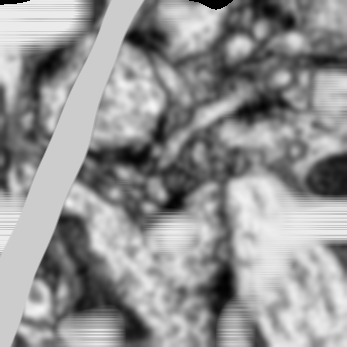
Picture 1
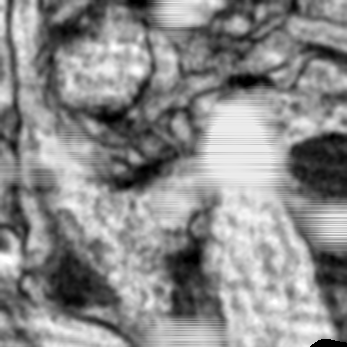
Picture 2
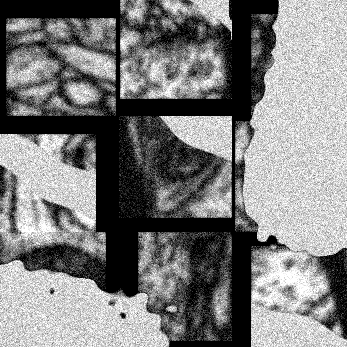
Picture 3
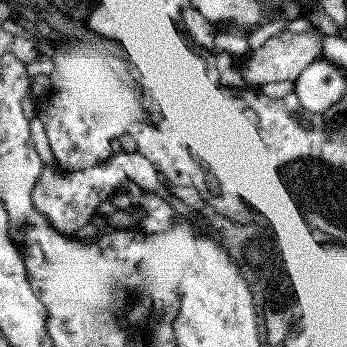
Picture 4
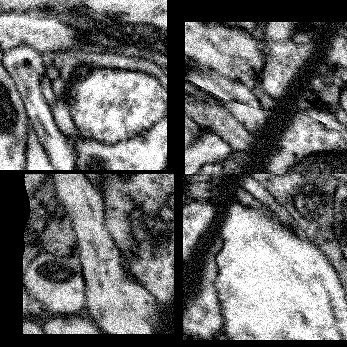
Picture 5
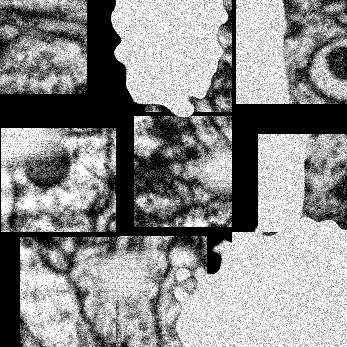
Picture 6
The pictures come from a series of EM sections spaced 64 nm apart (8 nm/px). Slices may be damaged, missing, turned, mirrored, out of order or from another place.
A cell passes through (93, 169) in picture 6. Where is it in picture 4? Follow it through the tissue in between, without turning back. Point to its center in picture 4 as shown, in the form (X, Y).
(70, 199)

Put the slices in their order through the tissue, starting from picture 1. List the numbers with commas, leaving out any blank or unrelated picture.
1, 2, 3, 4, 5, 6

